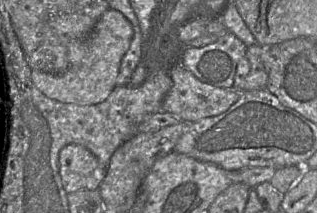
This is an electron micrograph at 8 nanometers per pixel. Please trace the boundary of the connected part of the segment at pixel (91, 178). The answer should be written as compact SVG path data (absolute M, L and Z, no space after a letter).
M69 144L60 151L59 171L67 194L81 189L99 190L106 176L106 167L78 144Z

